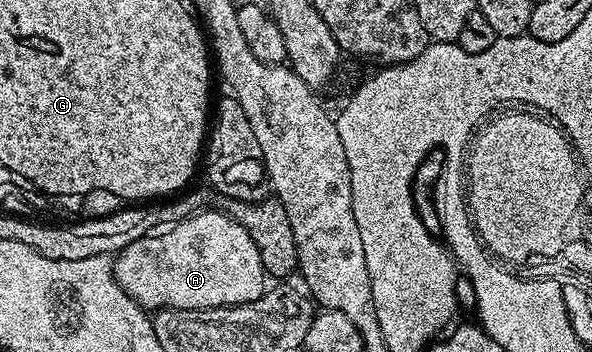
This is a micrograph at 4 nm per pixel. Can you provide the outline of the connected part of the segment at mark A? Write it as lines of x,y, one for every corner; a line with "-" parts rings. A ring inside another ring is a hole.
206,210
167,226
161,233
133,240
132,245
117,252
113,260
114,279
139,307
206,311
210,307
255,303
266,294
268,276
260,261
260,249
248,237
248,229
221,210

